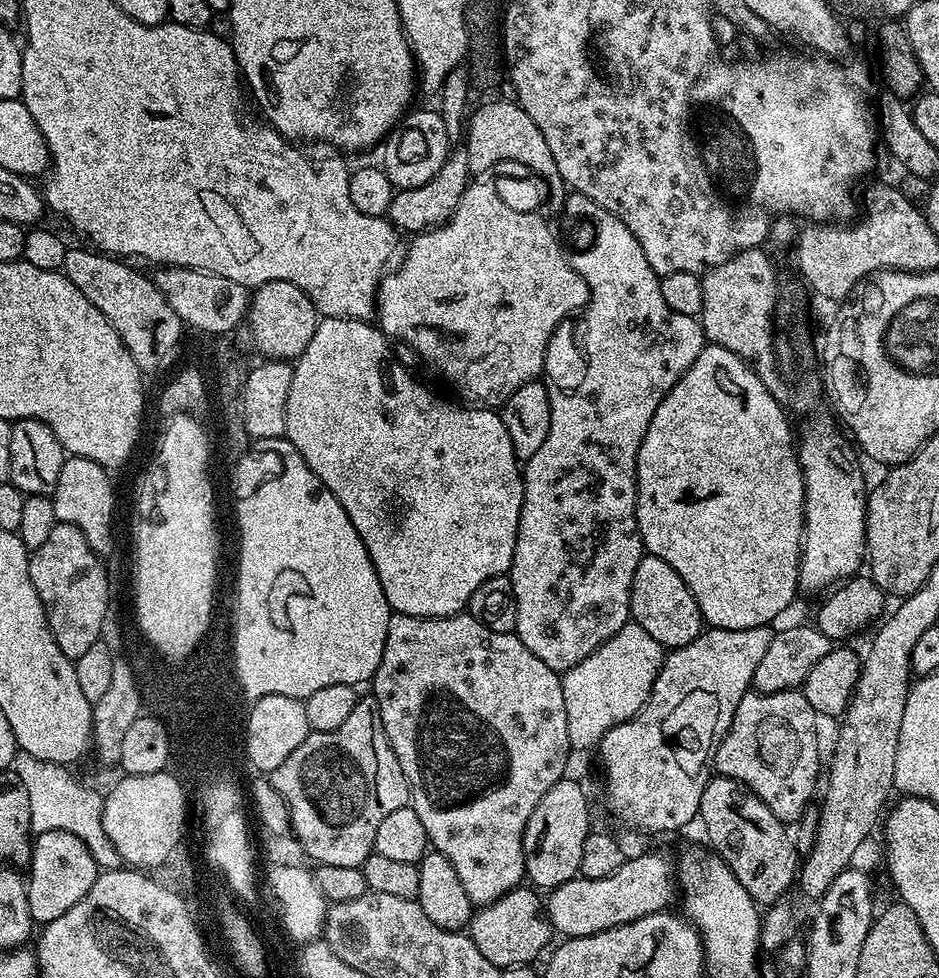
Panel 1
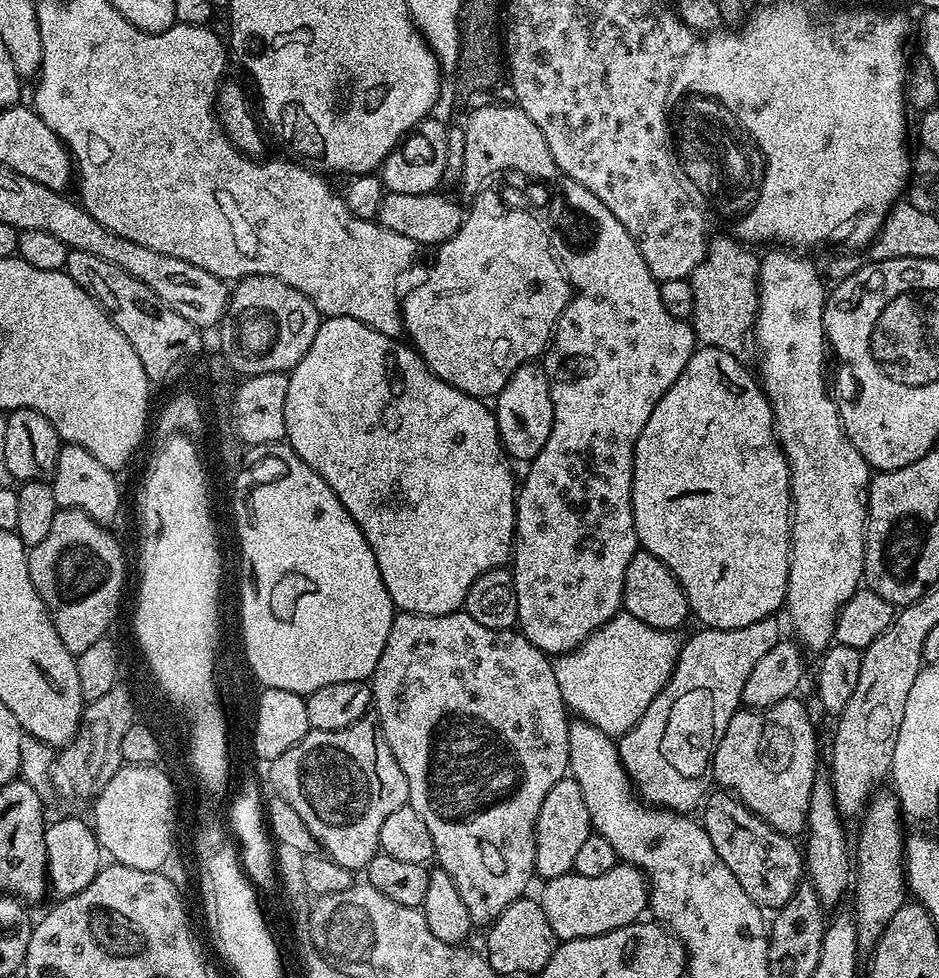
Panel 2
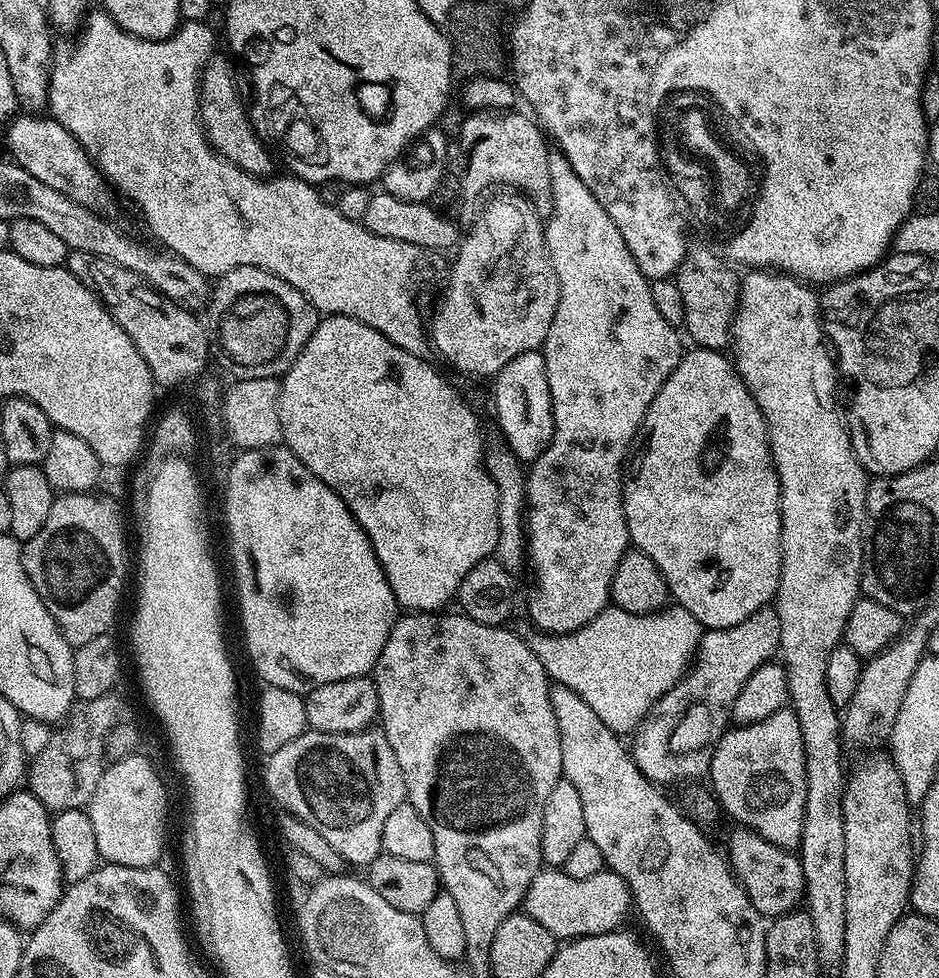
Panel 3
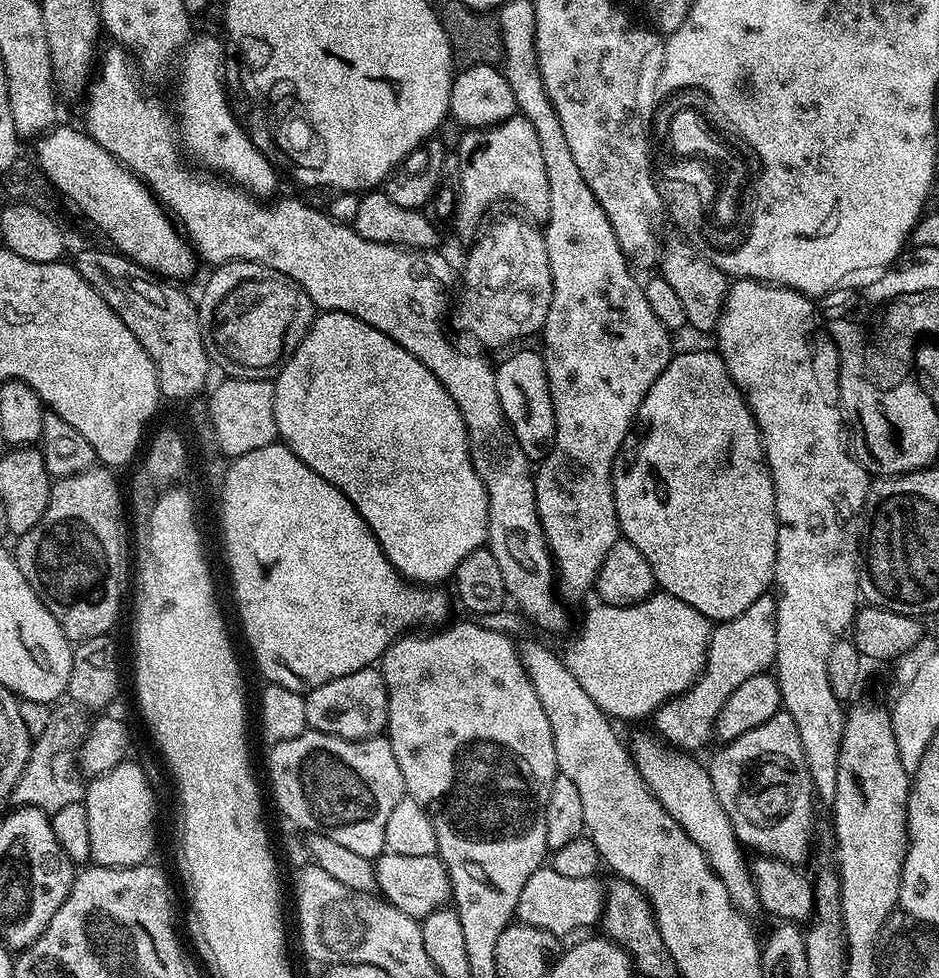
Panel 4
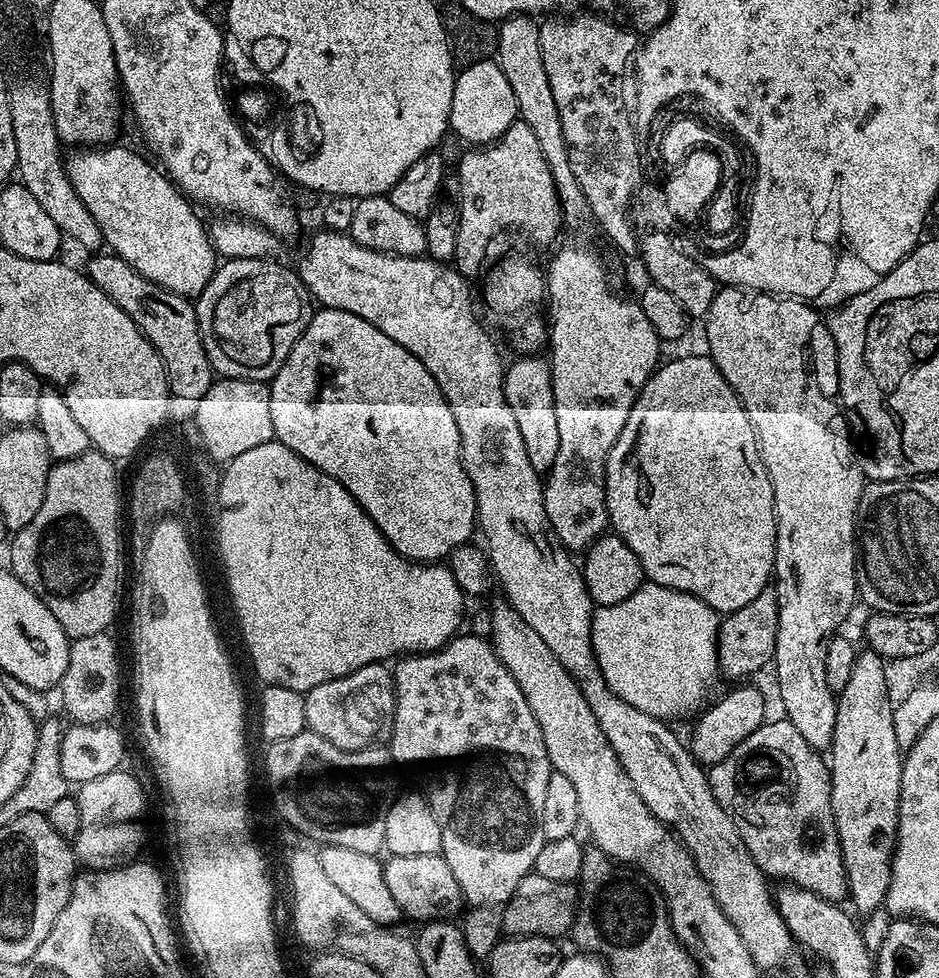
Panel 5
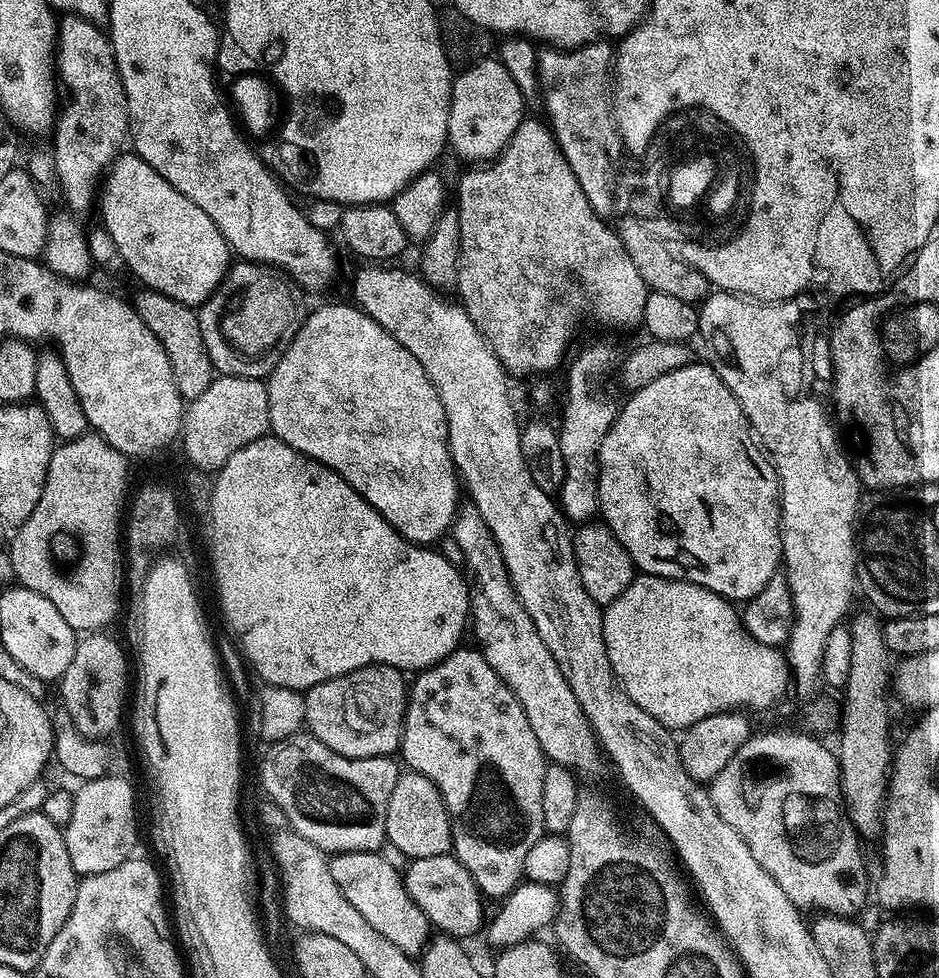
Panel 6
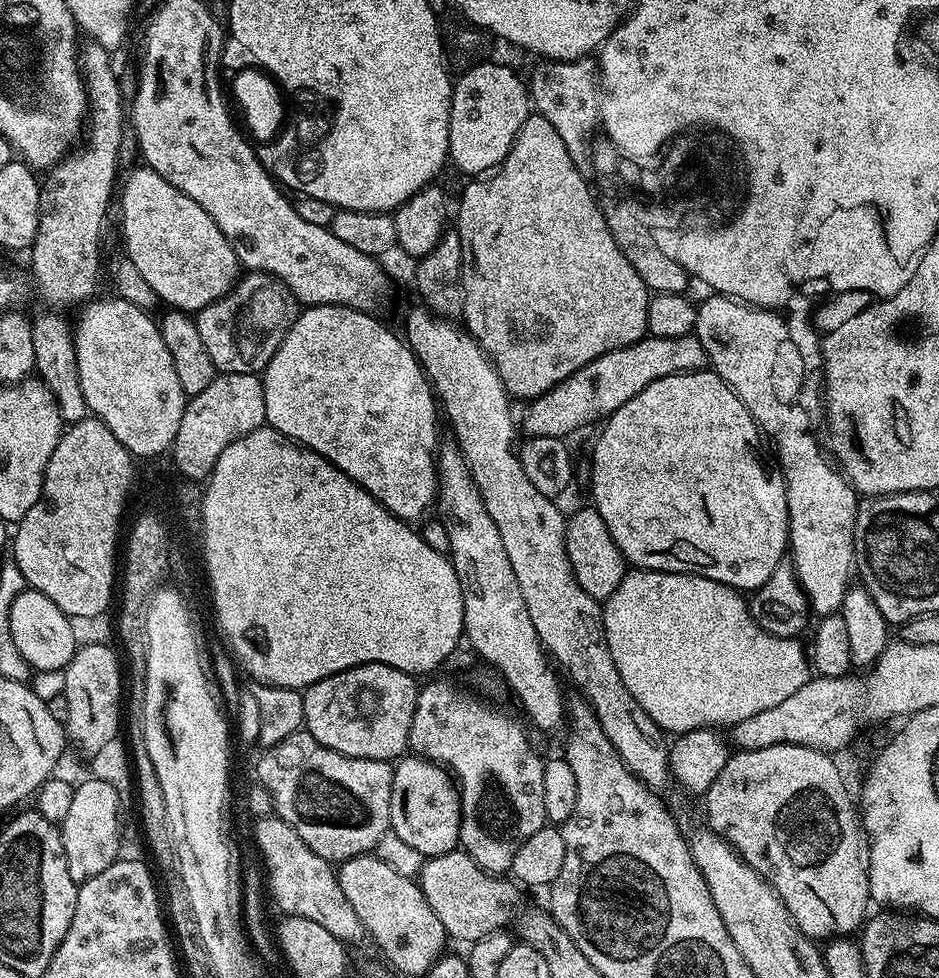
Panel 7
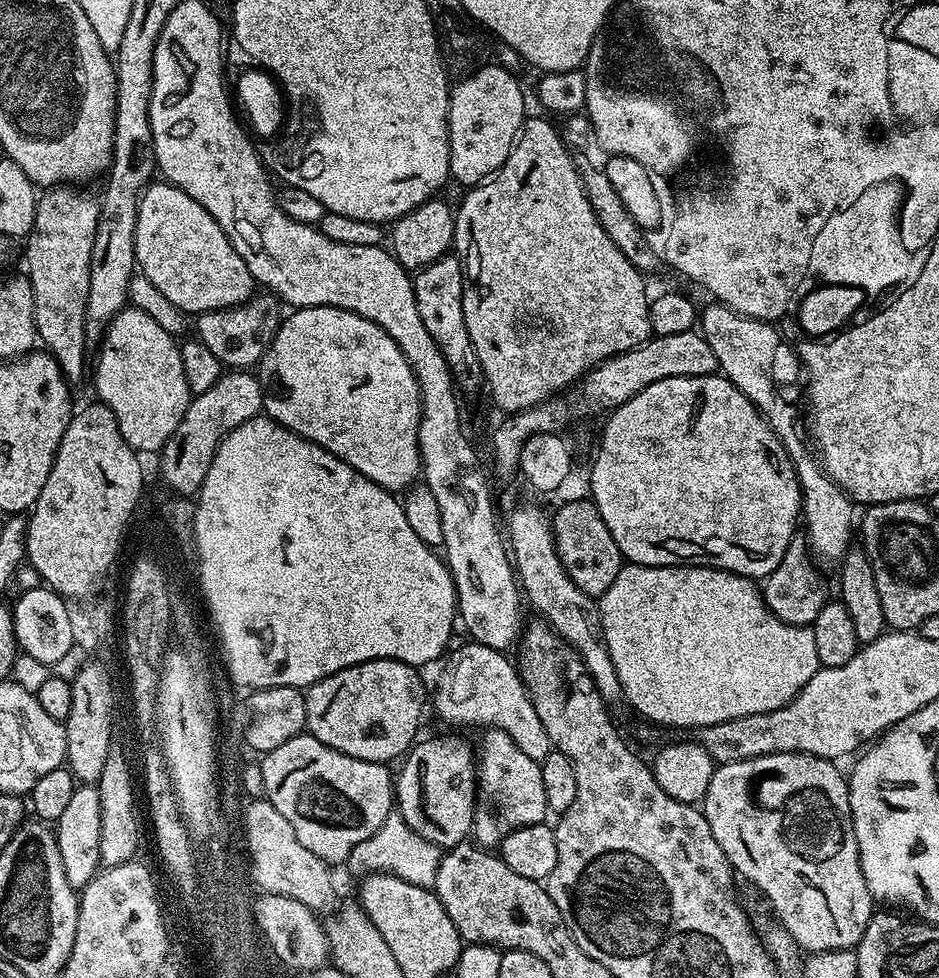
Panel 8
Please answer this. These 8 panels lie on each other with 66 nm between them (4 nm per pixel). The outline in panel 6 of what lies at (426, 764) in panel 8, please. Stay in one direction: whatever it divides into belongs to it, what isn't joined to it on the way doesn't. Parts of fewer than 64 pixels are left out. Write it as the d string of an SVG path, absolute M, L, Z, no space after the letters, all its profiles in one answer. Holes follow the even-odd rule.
M411 770L401 771L386 810L386 840L409 861L446 856L452 852L452 823L448 821L444 799L430 778Z

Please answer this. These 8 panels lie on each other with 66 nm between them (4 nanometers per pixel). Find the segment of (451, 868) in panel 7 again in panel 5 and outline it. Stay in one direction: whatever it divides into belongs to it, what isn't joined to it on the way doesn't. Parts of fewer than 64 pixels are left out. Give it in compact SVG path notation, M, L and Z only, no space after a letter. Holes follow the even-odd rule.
M389 855L387 859L383 861L386 886L390 886L390 894L394 894L394 902L398 902L401 913L405 917L413 916L414 919L420 920L419 922L431 922L455 917L452 915L462 908L458 878L454 878L454 870L450 870L443 855Z

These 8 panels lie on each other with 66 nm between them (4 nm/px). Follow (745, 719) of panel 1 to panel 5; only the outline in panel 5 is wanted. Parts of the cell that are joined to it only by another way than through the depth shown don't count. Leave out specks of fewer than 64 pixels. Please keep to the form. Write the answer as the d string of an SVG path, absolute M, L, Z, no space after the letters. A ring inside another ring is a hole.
M787 718L779 719L774 721L773 724L771 722L761 724L760 728L754 730L754 734L747 736L729 756L722 758L722 762L713 764L707 769L712 793L714 798L718 798L722 810L726 810L726 814L730 814L734 826L738 826L738 834L742 838L742 842L746 842L754 862L764 871L765 876L769 878L777 876L780 882L791 882L798 888L805 888L814 894L818 894L824 900L833 902L843 901L848 896L848 874L844 865L843 848L840 845L840 838L836 829L836 823L834 822L834 814L832 813L832 778L829 765L826 763L825 757L823 760L820 757L823 755L817 749L810 747L806 742L806 738L802 738L802 734L798 734L798 730L794 730L794 726Z

